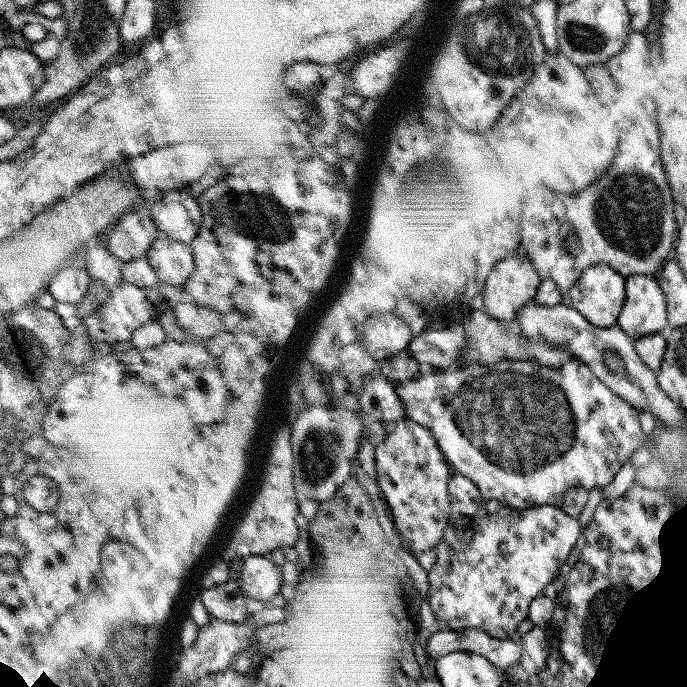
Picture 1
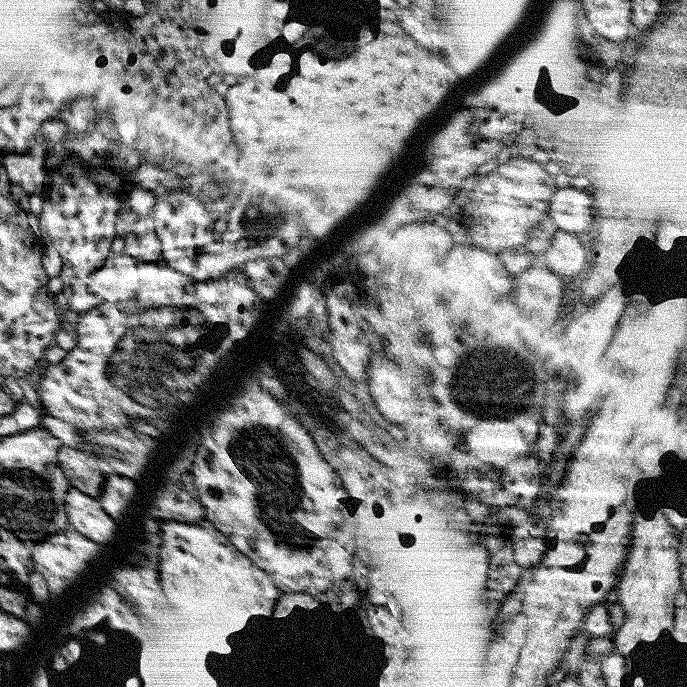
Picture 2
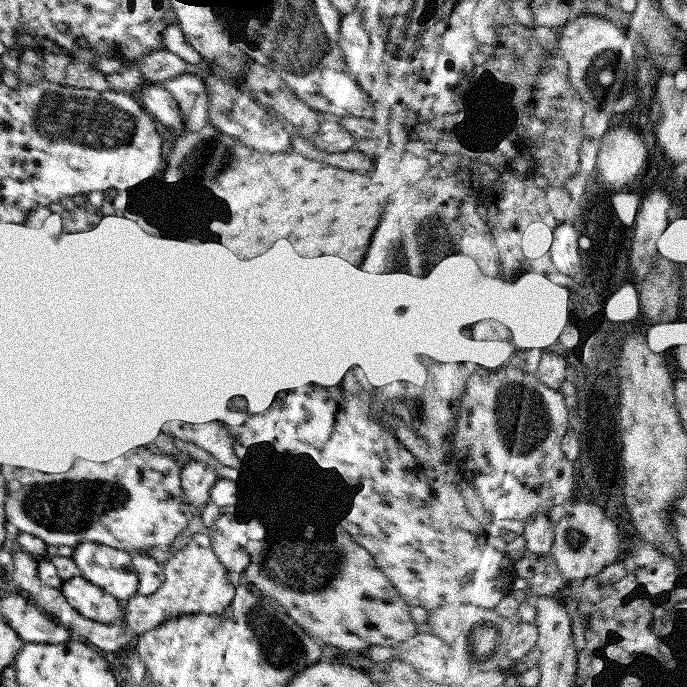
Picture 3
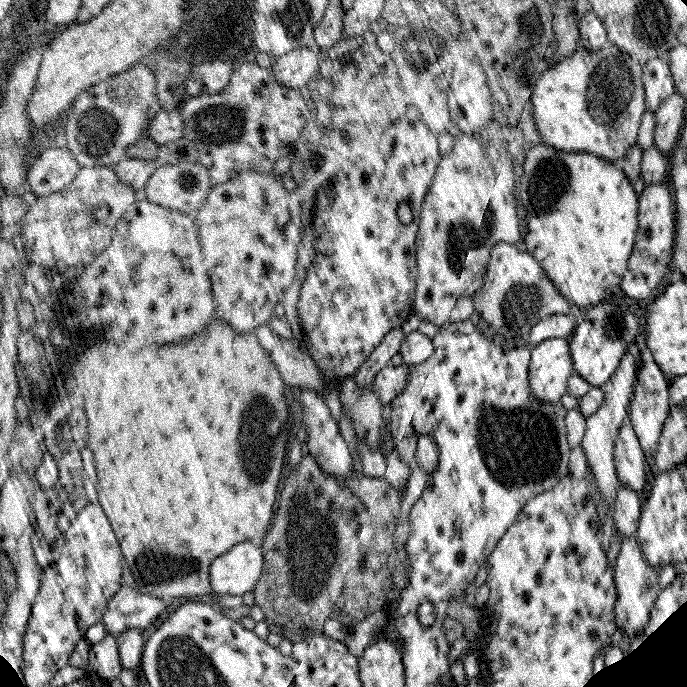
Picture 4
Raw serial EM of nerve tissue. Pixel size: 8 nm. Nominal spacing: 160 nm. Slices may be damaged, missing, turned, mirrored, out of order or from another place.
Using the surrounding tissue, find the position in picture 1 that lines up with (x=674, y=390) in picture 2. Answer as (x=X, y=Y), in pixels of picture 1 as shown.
(x=63, y=102)

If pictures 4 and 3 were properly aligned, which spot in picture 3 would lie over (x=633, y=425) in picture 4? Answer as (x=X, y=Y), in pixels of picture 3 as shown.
(x=1, y=586)

